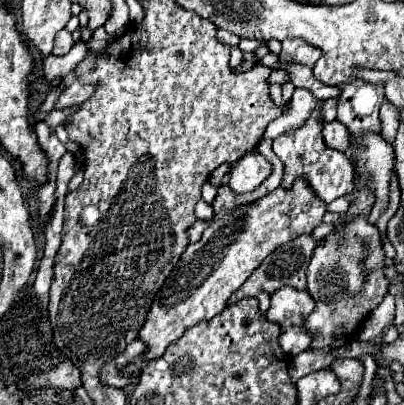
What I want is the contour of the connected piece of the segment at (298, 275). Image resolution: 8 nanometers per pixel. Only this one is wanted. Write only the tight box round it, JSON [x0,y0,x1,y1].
[229,234,317,304]

